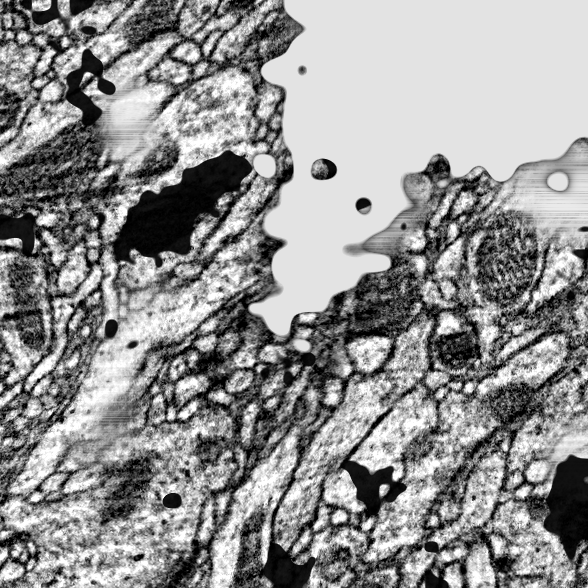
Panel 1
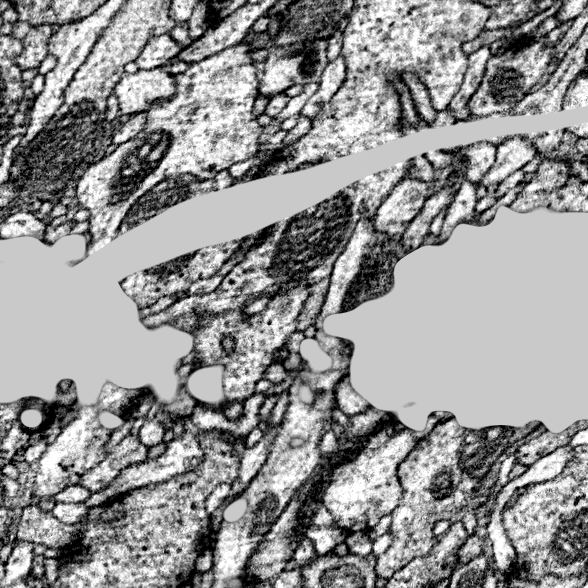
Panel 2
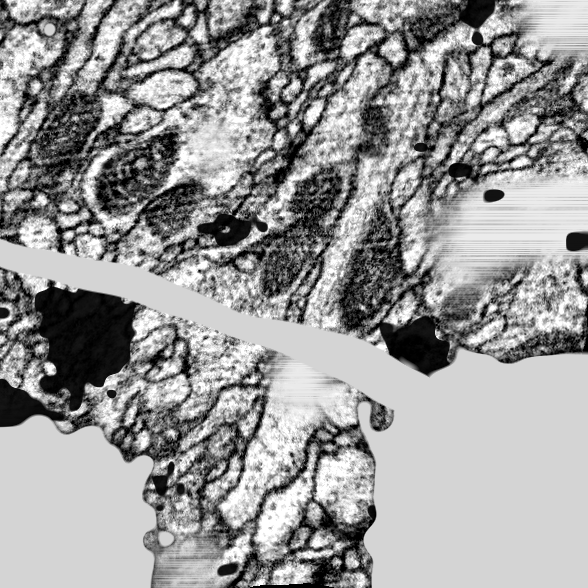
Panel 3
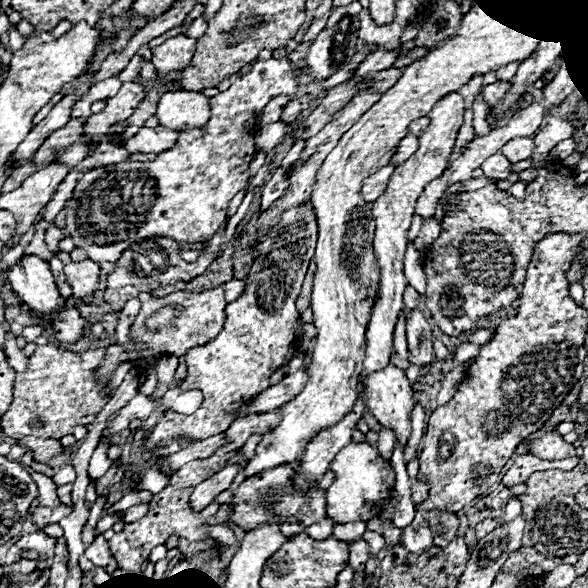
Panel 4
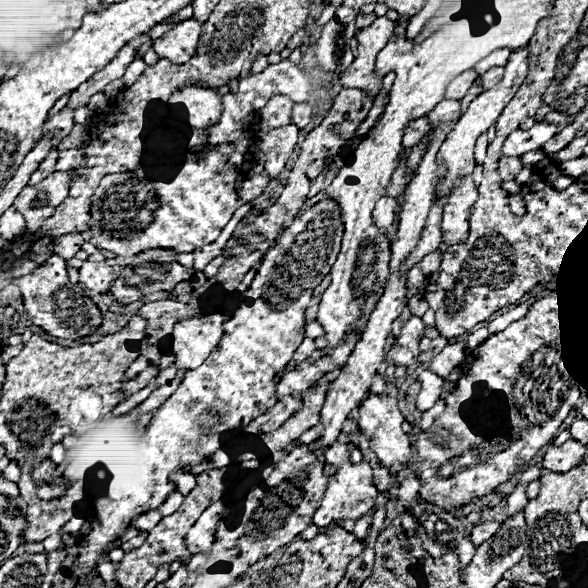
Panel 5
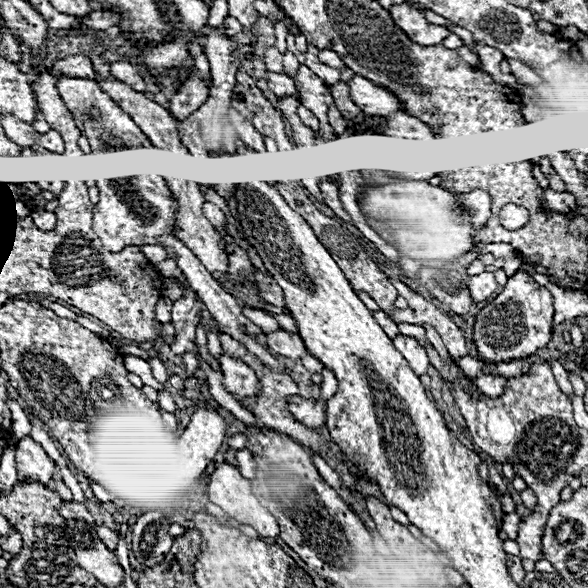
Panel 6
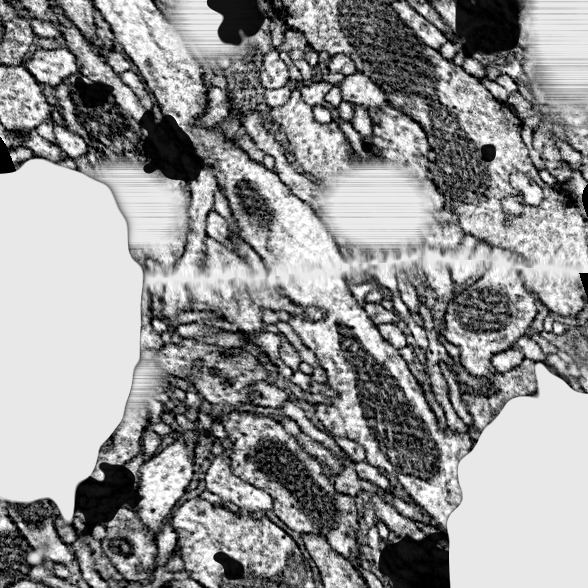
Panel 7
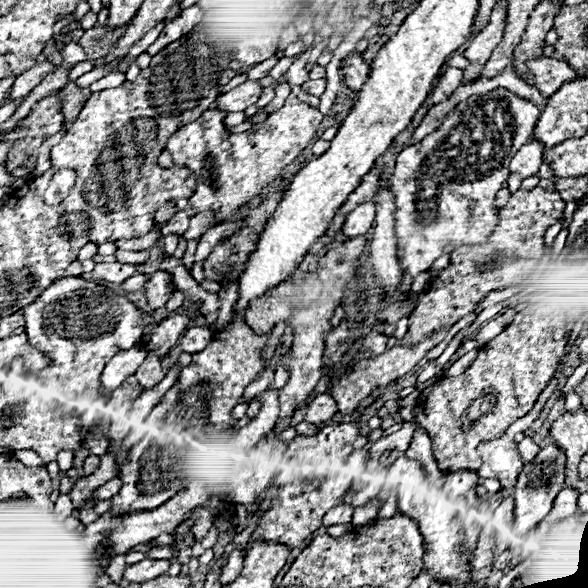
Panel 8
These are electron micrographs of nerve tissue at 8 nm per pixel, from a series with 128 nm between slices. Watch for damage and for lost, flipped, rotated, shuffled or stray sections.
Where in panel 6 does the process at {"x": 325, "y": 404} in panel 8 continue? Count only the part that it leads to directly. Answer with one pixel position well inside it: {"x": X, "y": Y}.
{"x": 313, "y": 412}

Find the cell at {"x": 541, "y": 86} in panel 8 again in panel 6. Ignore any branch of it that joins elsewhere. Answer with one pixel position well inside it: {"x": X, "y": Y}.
{"x": 79, "y": 67}

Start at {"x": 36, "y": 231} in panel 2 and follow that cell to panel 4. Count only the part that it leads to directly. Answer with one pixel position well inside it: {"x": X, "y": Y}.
{"x": 33, "y": 281}

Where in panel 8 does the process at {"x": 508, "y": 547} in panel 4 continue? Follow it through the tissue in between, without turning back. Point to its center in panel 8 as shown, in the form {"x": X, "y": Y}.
{"x": 537, "y": 488}

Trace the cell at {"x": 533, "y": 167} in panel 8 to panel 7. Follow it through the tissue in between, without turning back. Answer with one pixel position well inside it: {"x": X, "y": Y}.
{"x": 69, "y": 142}

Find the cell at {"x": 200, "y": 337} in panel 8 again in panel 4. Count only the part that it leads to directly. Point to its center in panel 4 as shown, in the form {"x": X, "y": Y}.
{"x": 205, "y": 316}

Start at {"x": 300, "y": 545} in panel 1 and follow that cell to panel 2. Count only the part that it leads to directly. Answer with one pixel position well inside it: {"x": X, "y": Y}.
{"x": 305, "y": 552}

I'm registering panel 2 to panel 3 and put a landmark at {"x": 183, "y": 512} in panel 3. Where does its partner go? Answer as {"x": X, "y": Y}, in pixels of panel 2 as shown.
{"x": 191, "y": 527}

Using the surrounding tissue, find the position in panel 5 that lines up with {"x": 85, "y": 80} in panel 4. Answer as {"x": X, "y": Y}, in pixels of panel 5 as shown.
{"x": 90, "y": 80}

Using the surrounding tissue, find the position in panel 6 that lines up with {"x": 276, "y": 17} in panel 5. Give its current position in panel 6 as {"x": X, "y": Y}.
{"x": 311, "y": 0}

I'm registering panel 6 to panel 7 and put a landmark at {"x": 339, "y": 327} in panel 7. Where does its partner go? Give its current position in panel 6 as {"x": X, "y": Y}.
{"x": 354, "y": 339}

